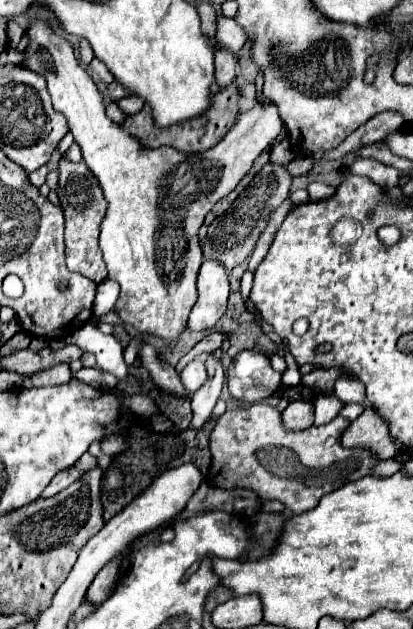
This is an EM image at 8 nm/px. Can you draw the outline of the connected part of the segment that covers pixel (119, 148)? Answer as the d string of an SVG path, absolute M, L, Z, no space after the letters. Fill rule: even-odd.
M38 17L32 19L30 27L26 29L26 37L28 47L24 51L24 61L20 65L36 73L42 73L42 77L46 79L48 93L52 97L56 113L62 113L66 117L70 131L82 149L82 157L88 169L100 181L100 187L108 201L108 211L100 231L100 249L108 265L108 277L120 285L120 295L114 305L114 311L124 323L132 325L138 333L154 335L160 341L164 341L168 351L168 345L176 343L182 331L186 329L188 313L196 301L196 273L202 263L198 229L204 223L204 217L216 205L216 201L226 197L240 183L240 179L250 171L254 159L264 149L268 149L268 145L282 133L284 123L278 115L278 109L276 105L256 103L250 111L240 115L238 123L222 137L218 145L202 153L186 155L172 147L146 149L106 117L106 105L96 89L96 83L78 63L74 47L64 37L54 33L48 21Z

